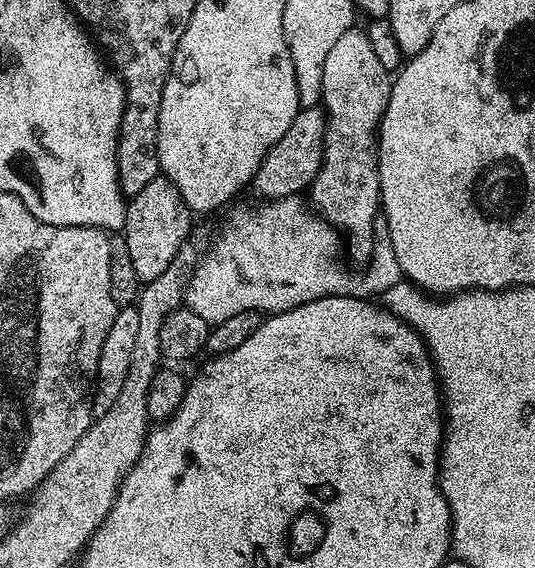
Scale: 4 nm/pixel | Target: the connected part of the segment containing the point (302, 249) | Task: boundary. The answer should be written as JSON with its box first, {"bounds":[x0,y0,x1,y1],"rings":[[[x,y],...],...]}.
{"bounds":[186,195,402,326],"rings":[[[299,195],[284,196],[281,200],[260,202],[257,208],[249,212],[240,212],[220,232],[220,237],[212,244],[208,253],[199,257],[188,280],[186,306],[198,314],[209,326],[218,322],[226,322],[233,314],[243,312],[263,312],[275,314],[294,310],[294,306],[302,306],[306,302],[314,302],[318,298],[331,296],[359,296],[376,298],[390,286],[401,283],[402,273],[398,266],[398,258],[386,238],[380,238],[372,245],[372,259],[367,261],[360,280],[352,272],[336,265],[336,255],[341,255],[342,240],[337,229],[317,216],[307,203],[300,201]]]}

